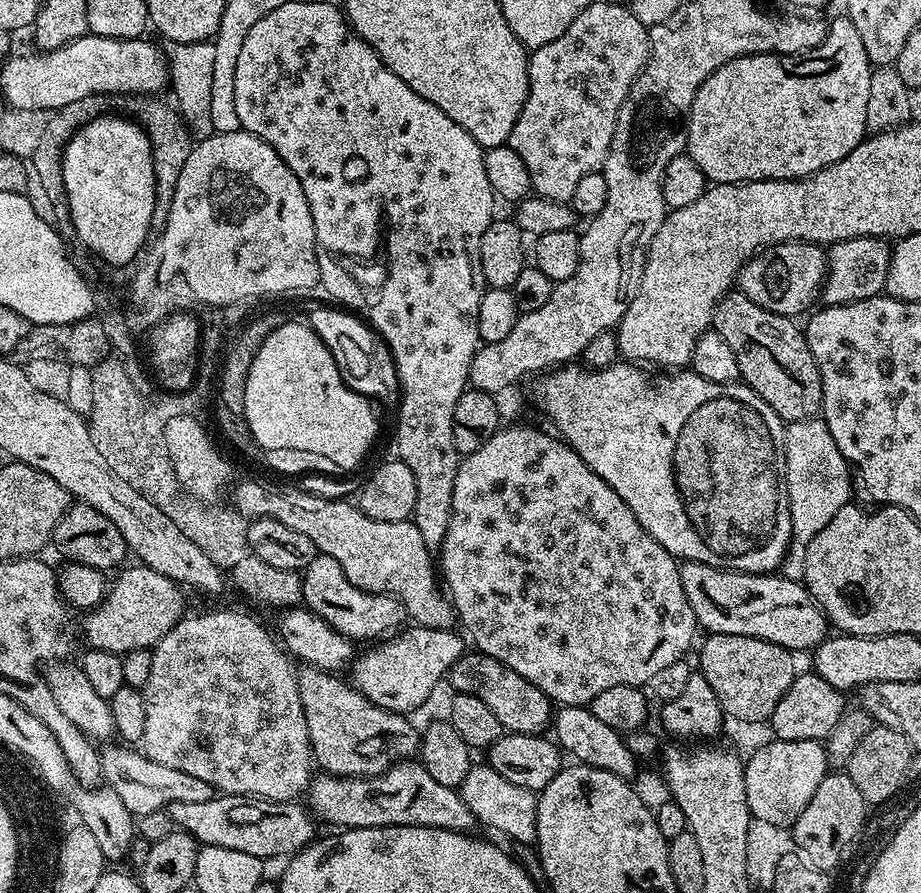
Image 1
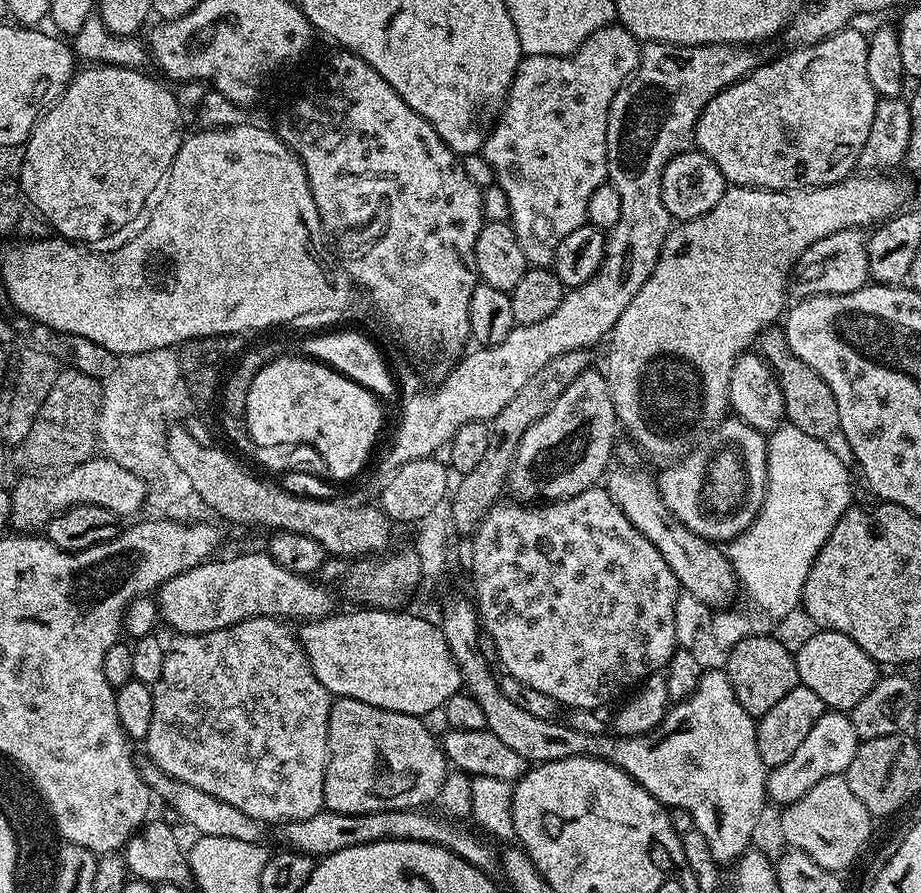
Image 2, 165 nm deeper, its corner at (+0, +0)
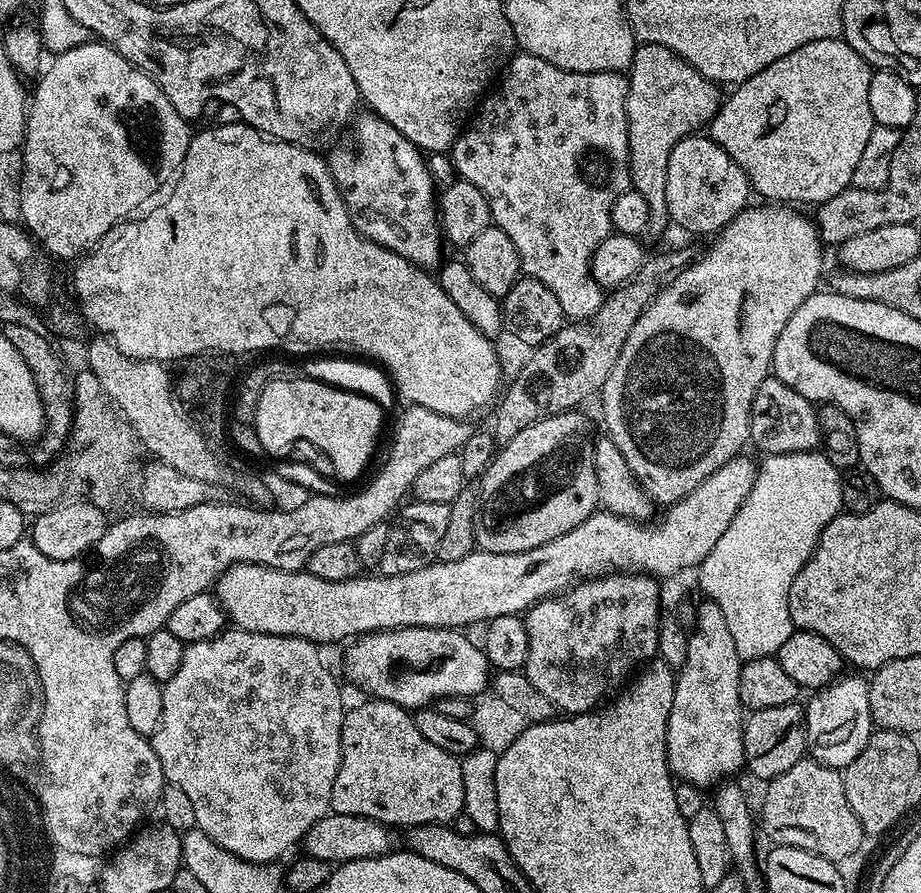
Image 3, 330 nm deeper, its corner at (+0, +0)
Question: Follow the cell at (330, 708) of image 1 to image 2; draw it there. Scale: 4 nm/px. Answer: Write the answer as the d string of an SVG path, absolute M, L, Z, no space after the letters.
M341 696L333 699L330 718L328 719L328 765L324 779L324 808L329 812L342 814L362 814L363 812L377 812L378 810L402 810L403 808L423 809L426 804L439 801L442 782L448 777L450 765L444 759L444 749L441 741L432 737L430 729L424 725L425 721L419 716L402 714L394 710L382 710L378 706L370 706L370 702L358 702L354 698Z

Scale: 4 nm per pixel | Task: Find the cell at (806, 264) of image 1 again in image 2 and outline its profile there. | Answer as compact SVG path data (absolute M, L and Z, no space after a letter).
M858 228L838 230L826 238L818 238L796 259L790 284L796 287L796 296L841 296L865 287L869 283L868 242L865 233Z

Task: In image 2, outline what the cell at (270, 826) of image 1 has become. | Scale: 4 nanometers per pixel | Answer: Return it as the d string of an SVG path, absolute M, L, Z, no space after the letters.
M403 808L402 810L378 810L377 812L363 812L362 814L342 814L321 810L305 820L290 820L283 825L284 840L289 849L294 852L304 852L313 858L323 858L334 854L338 850L346 850L350 846L362 846L370 842L383 840L401 840L402 842L430 842L458 854L470 866L492 874L501 867L502 860L491 848L493 845L487 839L481 838L475 831L463 832L455 823L447 819L439 820L430 816L426 810Z

